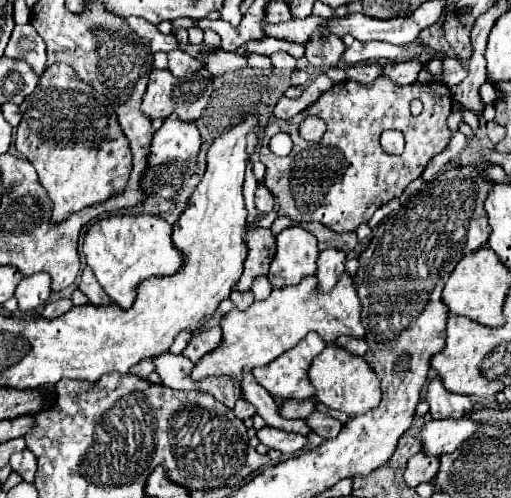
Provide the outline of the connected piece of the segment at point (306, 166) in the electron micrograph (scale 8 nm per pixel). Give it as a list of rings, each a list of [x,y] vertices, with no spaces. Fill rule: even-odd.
[[[376,78],[372,84],[340,82],[294,118],[270,118],[260,148],[260,162],[266,166],[264,186],[274,194],[280,210],[294,222],[320,222],[336,234],[352,232],[362,222],[368,222],[376,208],[398,198],[412,180],[420,178],[426,164],[448,146],[450,132],[446,118],[450,112],[450,88],[442,82],[416,82],[408,86],[396,86],[384,78]],[[414,98],[424,104],[424,110],[418,116],[410,114],[410,102]],[[312,114],[320,116],[328,126],[320,144],[306,142],[298,134],[300,122]],[[388,128],[404,132],[406,148],[400,156],[390,156],[380,148],[378,138],[382,130]],[[276,132],[288,132],[294,142],[292,152],[284,158],[272,154],[268,148],[268,142]]]

